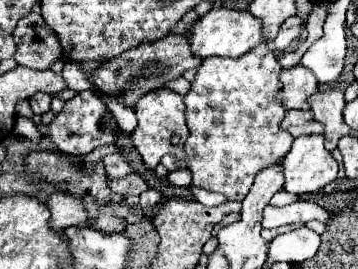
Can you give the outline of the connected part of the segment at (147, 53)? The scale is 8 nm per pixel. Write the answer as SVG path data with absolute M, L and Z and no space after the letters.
M168 34L156 42L144 42L126 54L120 54L112 60L106 60L100 68L90 72L90 82L100 88L104 94L112 94L126 106L136 106L136 102L152 92L162 88L166 82L180 78L186 70L198 68L204 60L190 52L190 38L186 34Z

